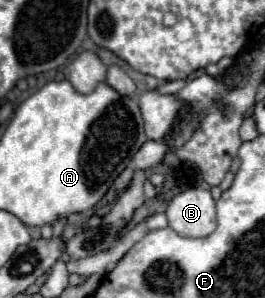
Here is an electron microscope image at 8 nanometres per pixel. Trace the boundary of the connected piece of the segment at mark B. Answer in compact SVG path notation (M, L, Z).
M188 188L166 208L168 226L186 238L204 238L216 230L216 204L210 190Z

